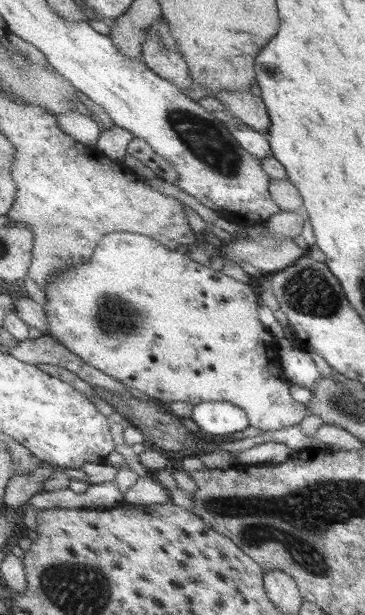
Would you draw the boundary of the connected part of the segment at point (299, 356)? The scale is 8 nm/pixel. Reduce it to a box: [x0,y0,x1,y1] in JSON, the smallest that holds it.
[279,340,321,388]

